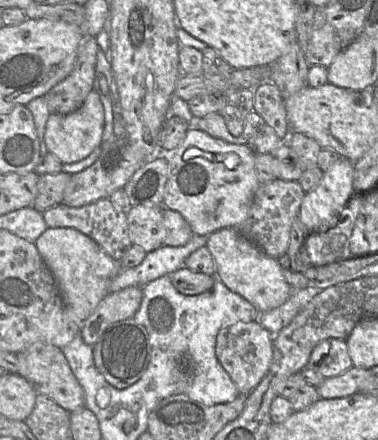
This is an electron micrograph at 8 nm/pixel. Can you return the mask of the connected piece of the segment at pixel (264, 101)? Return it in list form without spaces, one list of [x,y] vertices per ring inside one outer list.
[[[274,83],[261,84],[255,88],[254,111],[274,129],[280,139],[286,140],[288,138],[290,127],[284,98]]]

